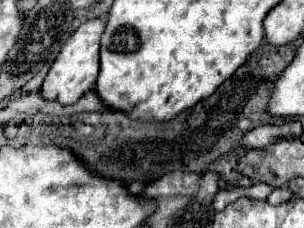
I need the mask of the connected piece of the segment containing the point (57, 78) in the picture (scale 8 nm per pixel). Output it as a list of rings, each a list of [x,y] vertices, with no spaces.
[[[88,20],[68,38],[68,42],[62,46],[58,58],[50,66],[50,70],[44,78],[44,84],[40,88],[40,96],[44,100],[60,102],[62,106],[66,106],[66,104],[78,102],[84,92],[92,90],[92,86],[96,84],[96,78],[98,78],[98,70],[100,70],[98,50],[100,50],[102,32],[104,32],[102,20]]]

